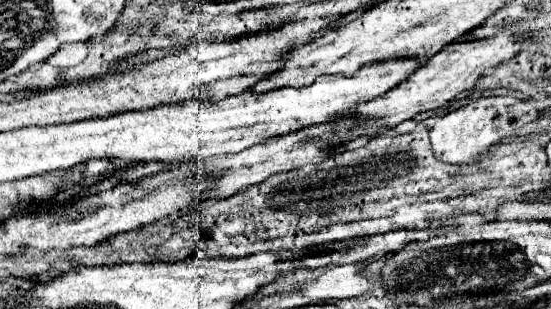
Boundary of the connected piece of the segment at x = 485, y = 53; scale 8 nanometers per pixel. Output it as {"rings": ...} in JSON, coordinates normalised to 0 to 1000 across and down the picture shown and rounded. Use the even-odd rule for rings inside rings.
{"rings":[[[913,100],[884,133],[855,133],[855,139],[819,139],[786,178],[771,210],[764,210],[735,269],[706,288],[691,314],[681,314],[655,346],[648,346],[644,372],[670,372],[670,385],[691,385],[695,411],[717,411],[735,385],[750,385],[764,359],[797,353],[811,327],[826,320],[837,294],[858,288],[862,262],[884,217],[902,217],[909,197],[927,191],[946,165],[946,146],[931,120],[927,100]]]}

